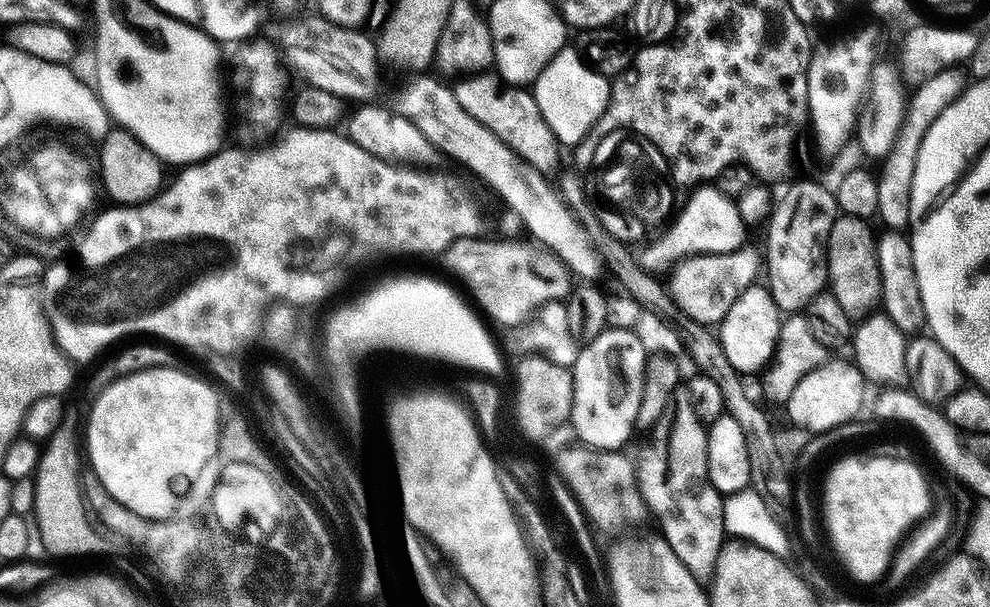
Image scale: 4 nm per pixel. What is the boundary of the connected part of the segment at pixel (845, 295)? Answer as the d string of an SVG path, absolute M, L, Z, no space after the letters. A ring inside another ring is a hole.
M837 215L828 235L827 287L838 298L842 310L853 318L863 318L880 304L880 271L876 254L873 225L853 216Z

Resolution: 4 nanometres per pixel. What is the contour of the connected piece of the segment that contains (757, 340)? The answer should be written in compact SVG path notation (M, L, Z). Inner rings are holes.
M753 286L738 294L738 302L726 310L724 319L718 325L718 343L737 372L759 373L776 353L776 343L780 333L782 313L774 302L772 293L764 286Z

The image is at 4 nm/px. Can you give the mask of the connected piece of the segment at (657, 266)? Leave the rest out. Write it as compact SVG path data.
M696 186L691 189L692 197L685 202L684 209L676 216L676 221L657 240L649 239L639 249L641 252L638 264L641 268L651 274L668 274L675 265L689 257L733 252L745 243L746 226L738 214L735 199L712 187L716 186Z

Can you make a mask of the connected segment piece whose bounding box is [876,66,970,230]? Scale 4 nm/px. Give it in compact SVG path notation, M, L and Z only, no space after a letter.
M960 66L950 67L926 78L915 85L914 91L907 99L907 109L901 129L898 130L897 140L891 153L883 159L880 172L876 176L878 182L878 210L876 216L888 230L904 230L908 228L910 218L910 190L914 186L914 166L918 166L918 150L922 146L922 138L938 122L938 114L953 104L970 83L965 69Z

